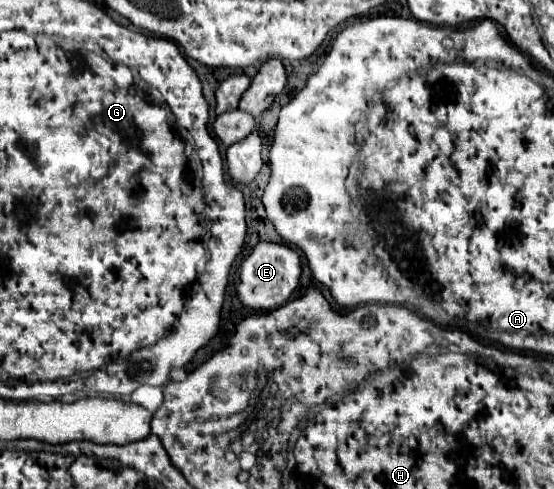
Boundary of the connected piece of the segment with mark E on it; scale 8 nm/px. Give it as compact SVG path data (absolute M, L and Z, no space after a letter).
M261 241L253 247L251 255L243 259L241 263L241 275L239 275L239 285L237 285L237 295L245 307L251 307L255 311L267 311L273 307L281 307L287 303L291 293L297 289L299 279L301 279L301 255L287 247L285 243L271 243L271 241Z

